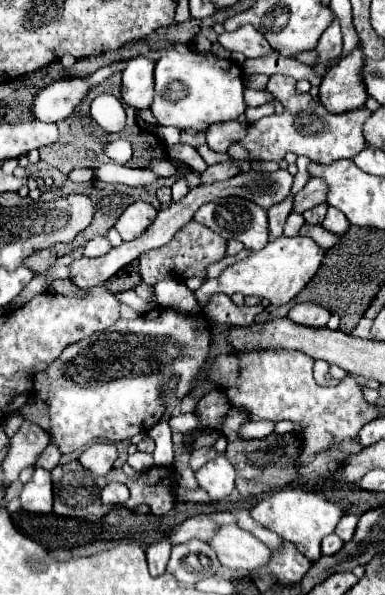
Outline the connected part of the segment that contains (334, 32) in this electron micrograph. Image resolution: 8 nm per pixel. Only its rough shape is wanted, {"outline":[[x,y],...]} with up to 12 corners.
{"outline":[[334,17],[322,33],[316,51],[324,63],[342,51],[342,27]]}

